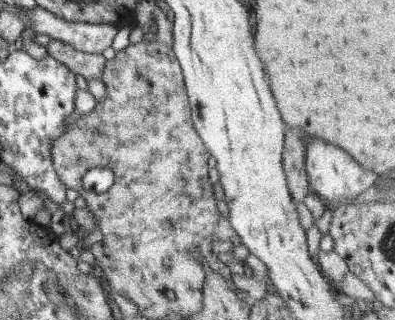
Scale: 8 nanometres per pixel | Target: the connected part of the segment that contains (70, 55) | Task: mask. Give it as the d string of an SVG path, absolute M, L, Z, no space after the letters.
M51 40L47 45L47 55L80 73L86 80L102 77L107 59L100 54L88 54L74 49L64 41Z

